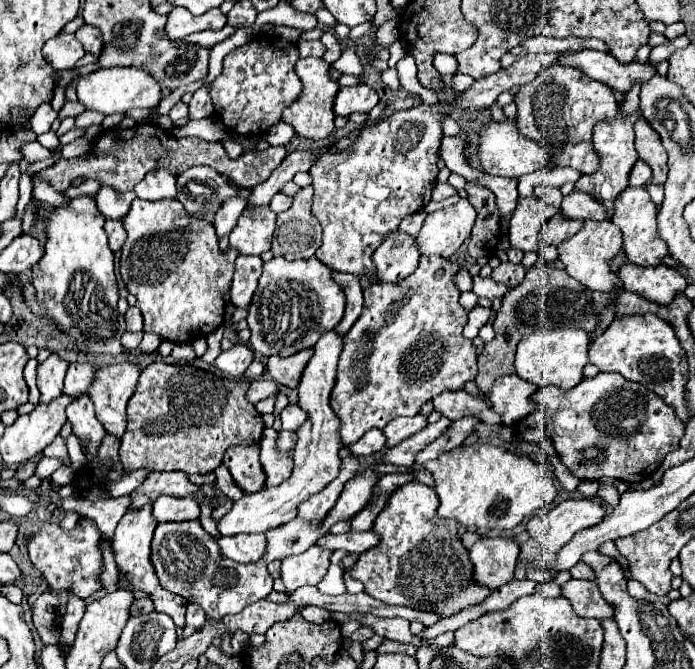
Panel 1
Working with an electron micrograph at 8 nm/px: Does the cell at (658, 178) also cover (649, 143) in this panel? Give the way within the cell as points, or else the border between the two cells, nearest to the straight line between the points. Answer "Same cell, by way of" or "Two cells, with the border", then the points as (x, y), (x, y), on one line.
Same cell, by way of (655, 160)

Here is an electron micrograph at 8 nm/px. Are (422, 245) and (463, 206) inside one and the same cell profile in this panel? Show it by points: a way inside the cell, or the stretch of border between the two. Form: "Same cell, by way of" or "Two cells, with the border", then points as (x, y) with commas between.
Same cell, by way of (448, 230)

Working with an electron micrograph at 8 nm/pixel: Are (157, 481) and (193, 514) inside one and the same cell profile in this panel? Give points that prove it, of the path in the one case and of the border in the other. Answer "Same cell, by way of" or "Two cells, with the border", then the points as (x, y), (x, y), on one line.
Two cells, with the border (152, 505), (152, 503), (155, 502), (157, 498), (160, 498), (162, 495), (174, 496), (175, 498), (195, 497), (197, 499), (198, 505), (200, 505)

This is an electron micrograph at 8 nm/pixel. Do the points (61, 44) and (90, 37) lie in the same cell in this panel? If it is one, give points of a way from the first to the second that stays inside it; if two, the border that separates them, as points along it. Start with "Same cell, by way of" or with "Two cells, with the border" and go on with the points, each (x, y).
Two cells, with the border (75, 34), (75, 38), (77, 38), (77, 40), (81, 42), (86, 52)

